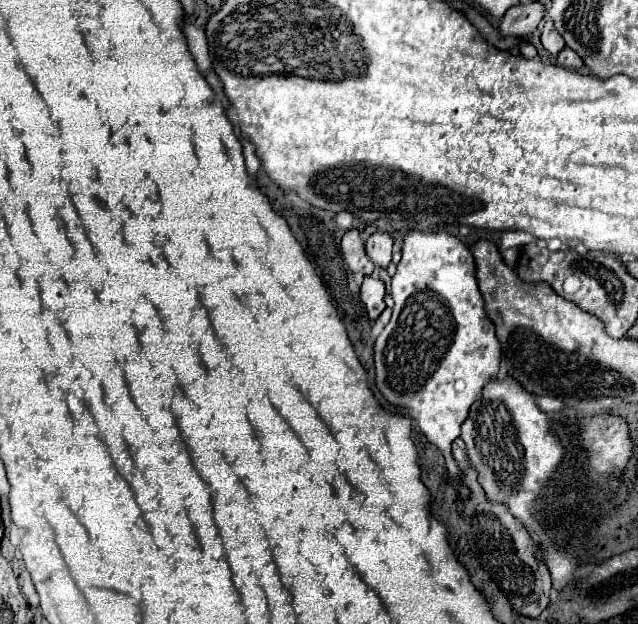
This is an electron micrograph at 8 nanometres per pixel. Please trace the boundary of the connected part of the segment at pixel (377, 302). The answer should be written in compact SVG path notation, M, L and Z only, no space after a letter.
M365 277L363 285L361 285L361 301L367 307L369 323L375 323L375 319L383 313L383 309L385 309L383 297L385 297L383 281L379 281L375 277Z

